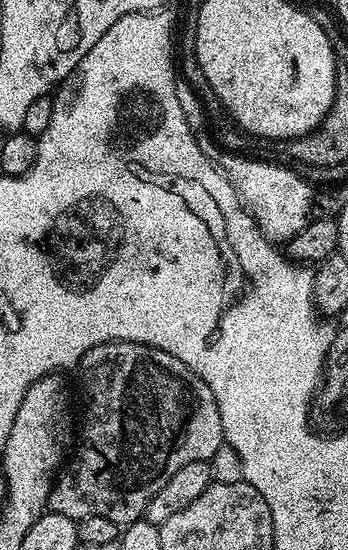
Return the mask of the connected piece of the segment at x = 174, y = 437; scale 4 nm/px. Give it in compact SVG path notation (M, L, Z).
M103 343L80 358L80 391L84 394L84 444L76 460L59 472L48 507L57 515L74 520L107 517L121 525L144 518L146 505L190 461L208 463L225 446L218 401L206 385L178 357L170 357L145 343Z

